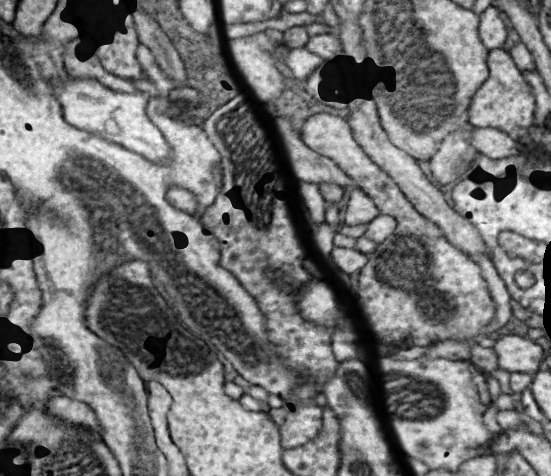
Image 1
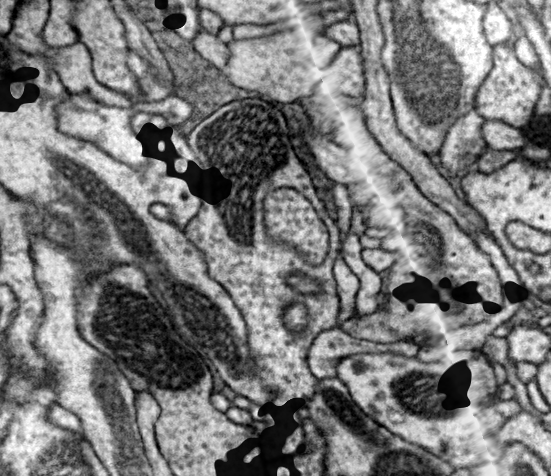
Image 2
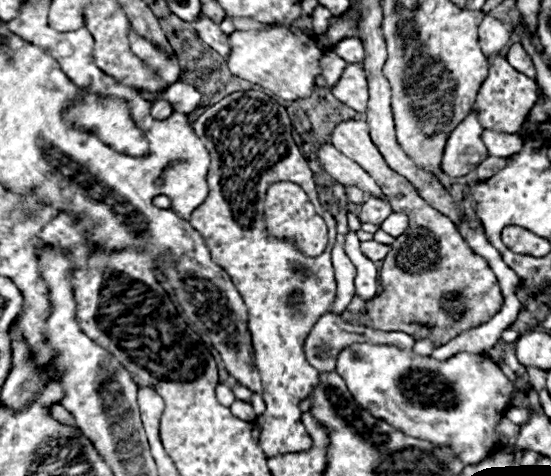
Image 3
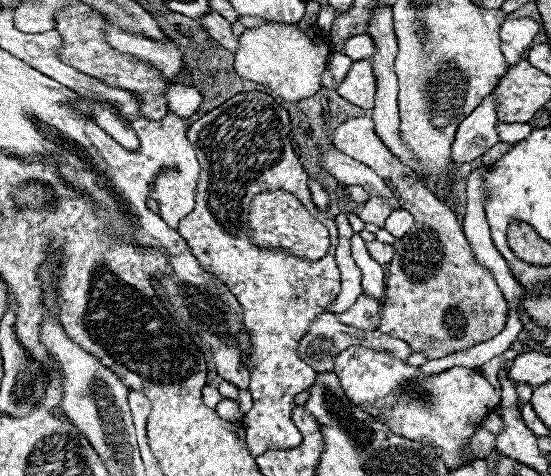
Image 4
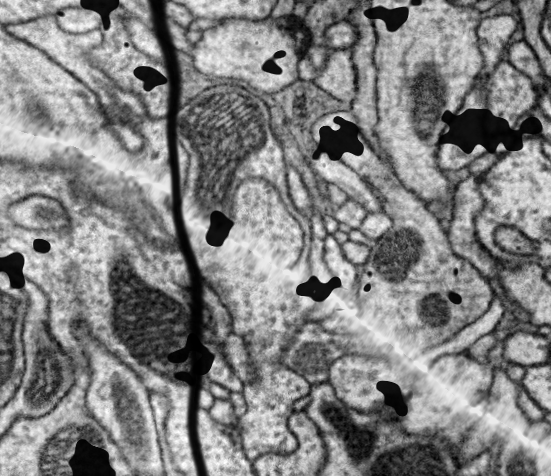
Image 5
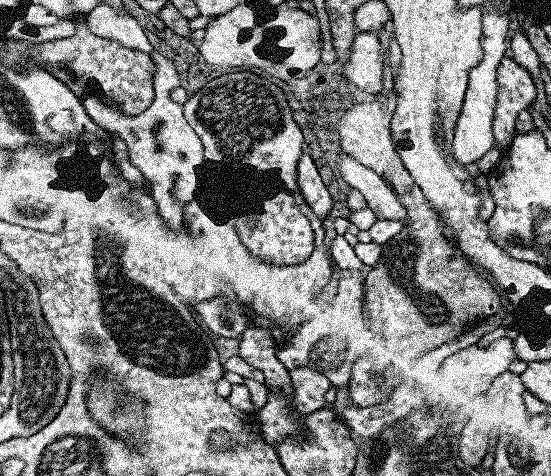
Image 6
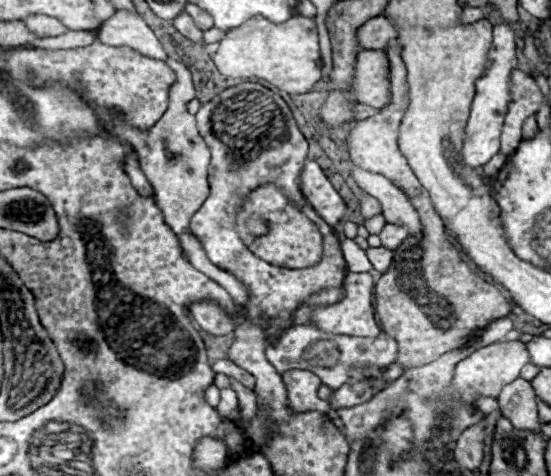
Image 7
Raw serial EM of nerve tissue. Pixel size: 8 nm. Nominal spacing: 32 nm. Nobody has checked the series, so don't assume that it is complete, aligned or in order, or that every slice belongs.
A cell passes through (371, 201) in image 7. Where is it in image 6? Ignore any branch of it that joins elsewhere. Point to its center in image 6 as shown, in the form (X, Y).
(355, 200)

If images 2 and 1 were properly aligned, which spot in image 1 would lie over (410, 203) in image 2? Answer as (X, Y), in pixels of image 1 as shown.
(399, 214)

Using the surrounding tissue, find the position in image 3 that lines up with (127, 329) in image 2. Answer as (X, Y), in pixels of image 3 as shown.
(131, 318)

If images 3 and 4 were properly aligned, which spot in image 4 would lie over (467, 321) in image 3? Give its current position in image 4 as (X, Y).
(467, 338)

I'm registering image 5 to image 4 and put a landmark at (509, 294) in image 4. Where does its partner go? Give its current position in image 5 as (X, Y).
(492, 278)

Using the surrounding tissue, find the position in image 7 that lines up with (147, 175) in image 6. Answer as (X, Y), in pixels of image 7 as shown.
(153, 185)

